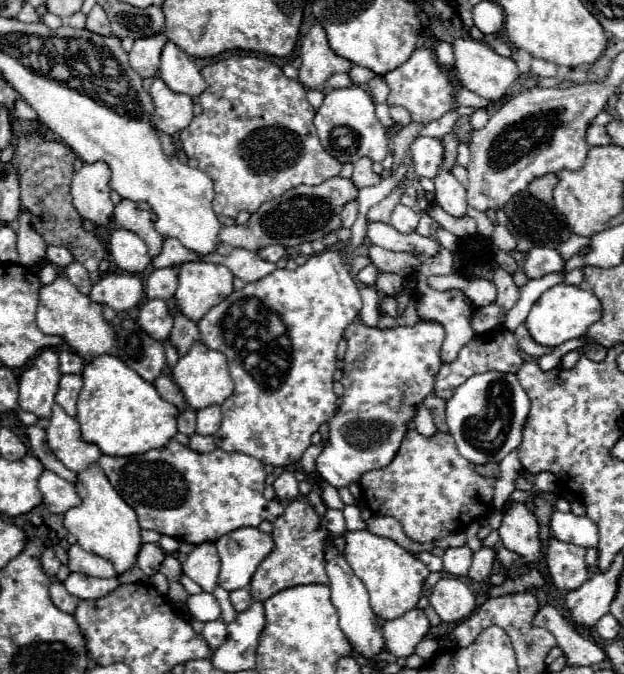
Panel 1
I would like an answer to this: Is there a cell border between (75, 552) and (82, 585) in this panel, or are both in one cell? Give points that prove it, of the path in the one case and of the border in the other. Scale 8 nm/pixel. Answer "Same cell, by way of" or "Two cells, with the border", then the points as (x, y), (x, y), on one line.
Two cells, with the border (71, 573), (79, 572), (85, 574), (86, 576), (93, 576), (97, 579), (113, 578), (118, 576)

